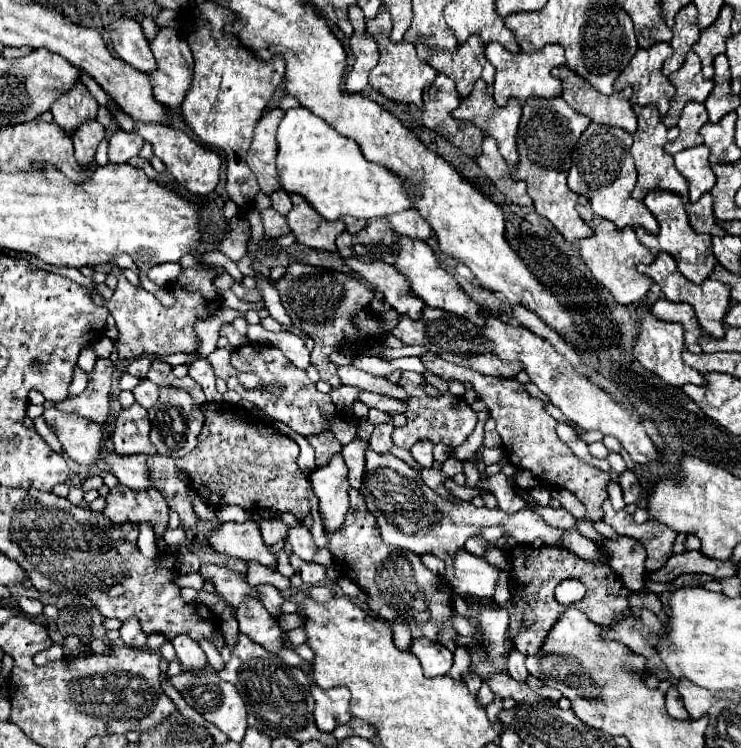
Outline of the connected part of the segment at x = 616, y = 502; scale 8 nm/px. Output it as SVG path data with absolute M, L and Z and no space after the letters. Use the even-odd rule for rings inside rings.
M610 482L610 486L608 486L608 498L610 498L610 502L612 502L612 506L616 510L620 510L620 508L626 506L624 500L622 500L622 490L620 490L618 482Z

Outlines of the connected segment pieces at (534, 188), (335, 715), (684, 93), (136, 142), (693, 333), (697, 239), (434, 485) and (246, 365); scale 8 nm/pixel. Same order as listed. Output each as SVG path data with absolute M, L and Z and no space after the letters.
M532 98L522 108L522 120L518 130L520 164L512 170L512 178L526 182L536 212L546 216L568 242L578 242L592 236L592 228L576 212L576 206L588 204L588 200L580 194L574 194L566 186L566 176L570 168L570 152L566 146L574 146L580 134L588 128L588 124L590 120L574 112L562 98Z
M312 686L312 696L316 700L314 708L314 720L320 732L332 732L336 726L346 724L350 720L350 692L344 686L322 690L318 686Z
M690 50L686 56L684 66L674 72L672 76L668 76L672 86L676 88L676 96L670 102L670 110L668 114L662 118L666 126L676 126L682 108L686 106L686 102L696 100L696 102L704 102L714 86L712 80L706 80L700 72L700 58Z
M118 130L118 132L110 138L108 160L110 160L112 164L124 164L124 162L128 162L132 156L138 156L142 144L144 144L142 136L136 136L136 134L128 134L128 132L124 132L124 130Z
M658 300L652 308L652 314L658 320L670 320L670 322L680 322L686 330L688 336L688 350L690 352L702 352L698 338L702 334L702 328L696 320L694 310L690 308L690 304L682 304L682 302L670 302L670 300Z
M650 192L646 198L644 198L644 204L648 206L648 210L654 214L654 218L658 220L660 224L660 232L656 236L648 234L646 230L636 230L638 238L642 240L644 246L648 246L654 254L658 252L668 252L676 264L678 264L678 270L688 278L692 280L694 284L702 284L706 278L710 278L712 274L712 268L716 266L716 258L714 258L714 252L712 252L712 236L708 234L698 234L692 230L690 222L688 222L688 216L684 212L684 204L682 204L682 198L674 192Z
M422 468L422 470L420 470L420 476L424 478L424 484L430 486L432 490L436 490L440 496L444 496L444 498L448 498L448 500L456 500L456 498L452 498L452 496L446 492L446 488L440 488L440 484L446 480L444 474L442 474L442 470L436 470L436 468Z
M248 344L248 346L236 348L232 352L230 362L238 372L248 370L262 378L262 386L258 390L244 390L236 378L228 380L228 388L236 390L244 400L252 402L262 412L266 412L274 420L284 422L286 426L290 426L294 432L302 436L312 436L328 428L326 414L334 414L330 398L326 394L320 394L316 390L316 384L306 376L306 372L296 368L292 362L288 362L278 348L266 346L266 344Z

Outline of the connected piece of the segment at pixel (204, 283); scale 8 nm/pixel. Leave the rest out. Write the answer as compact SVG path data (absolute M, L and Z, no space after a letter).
M186 268L169 288L169 292L176 298L176 304L172 308L164 308L154 294L146 292L144 288L132 286L124 276L120 276L114 296L106 302L120 330L120 338L116 340L120 360L196 352L198 344L192 324L196 320L204 320L212 316L222 306L222 296L214 288L212 280L214 280L214 272L202 268Z

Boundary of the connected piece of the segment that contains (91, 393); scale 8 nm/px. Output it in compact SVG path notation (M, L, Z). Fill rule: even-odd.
M98 358L88 388L80 396L72 396L60 402L58 408L70 414L78 414L82 418L96 420L98 424L104 424L108 416L108 404L110 404L112 372L114 372L112 362L108 358Z

